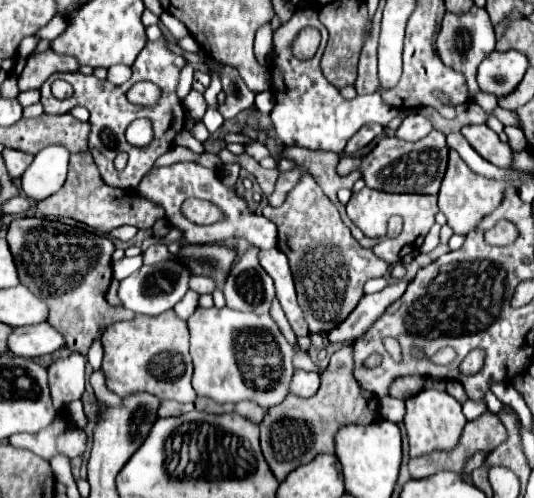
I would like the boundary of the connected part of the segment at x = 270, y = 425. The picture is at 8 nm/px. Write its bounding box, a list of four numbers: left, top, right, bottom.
[260,346,378,482]

